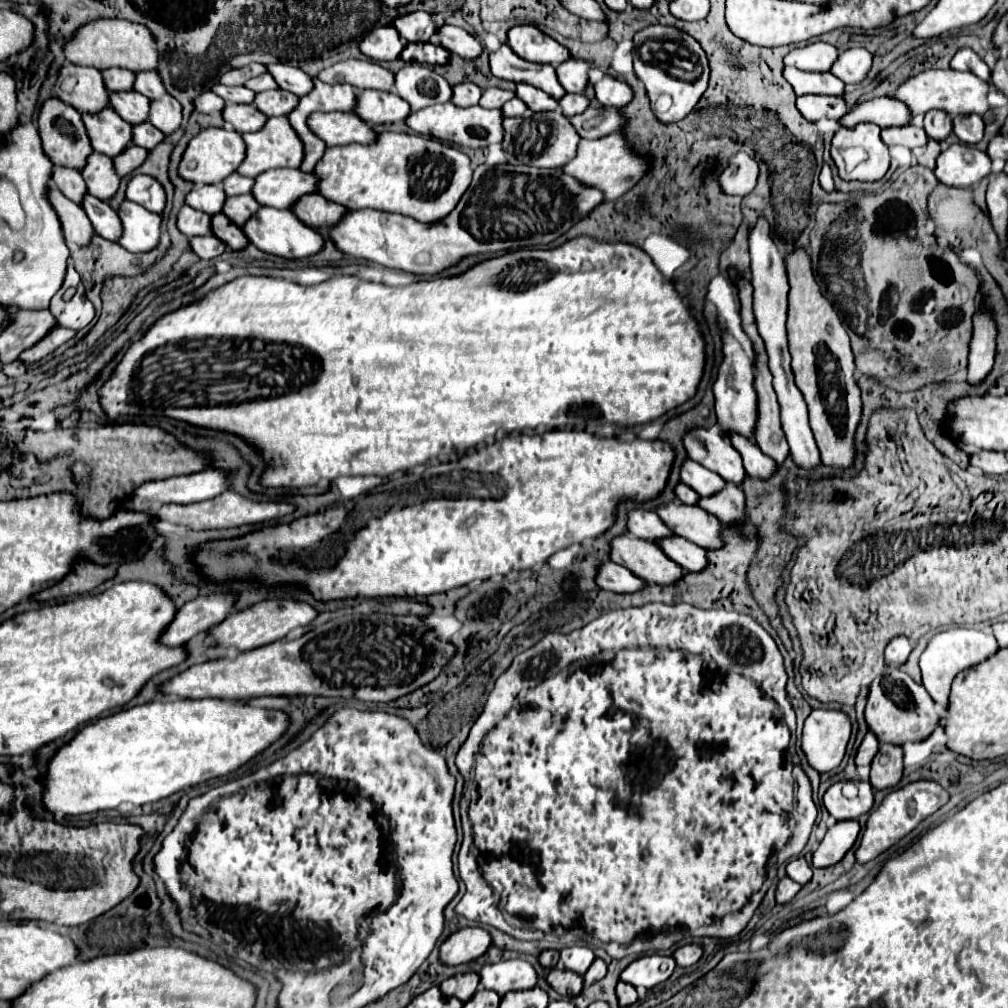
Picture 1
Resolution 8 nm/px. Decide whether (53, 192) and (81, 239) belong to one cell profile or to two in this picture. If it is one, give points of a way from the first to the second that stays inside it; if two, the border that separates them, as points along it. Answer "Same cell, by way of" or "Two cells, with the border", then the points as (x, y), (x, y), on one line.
Same cell, by way of (68, 216)

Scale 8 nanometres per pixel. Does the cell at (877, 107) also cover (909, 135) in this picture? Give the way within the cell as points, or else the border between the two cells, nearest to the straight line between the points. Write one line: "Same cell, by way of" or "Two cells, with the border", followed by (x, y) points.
Two cells, with the border (881, 129), (905, 126), (906, 124), (909, 124), (913, 121)

